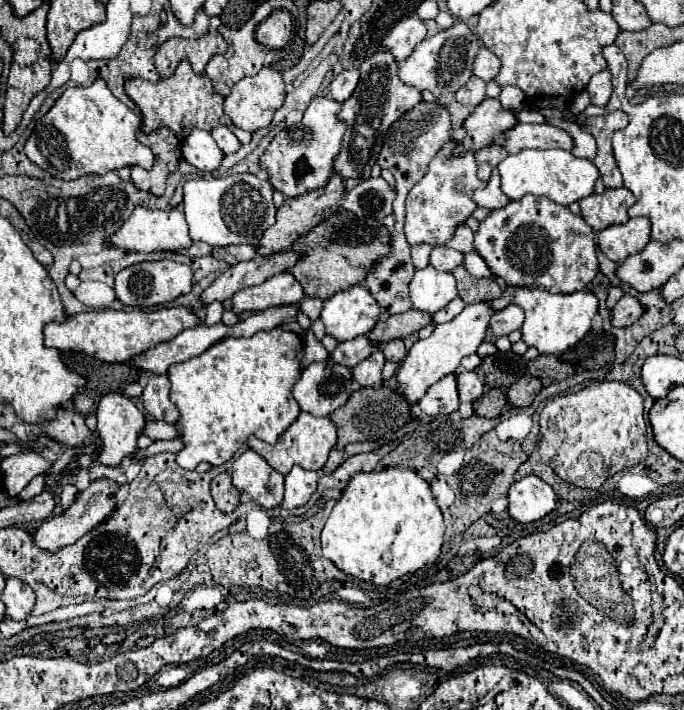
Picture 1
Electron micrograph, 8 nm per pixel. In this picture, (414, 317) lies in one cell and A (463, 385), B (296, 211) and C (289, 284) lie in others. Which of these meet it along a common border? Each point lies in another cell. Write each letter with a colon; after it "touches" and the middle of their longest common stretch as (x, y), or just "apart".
A: apart
B: apart
C: apart

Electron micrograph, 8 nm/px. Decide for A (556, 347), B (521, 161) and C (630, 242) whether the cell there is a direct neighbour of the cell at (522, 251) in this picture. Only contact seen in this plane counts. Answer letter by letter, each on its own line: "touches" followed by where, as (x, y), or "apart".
A: touches (546, 289)
B: touches (540, 195)
C: touches (595, 241)

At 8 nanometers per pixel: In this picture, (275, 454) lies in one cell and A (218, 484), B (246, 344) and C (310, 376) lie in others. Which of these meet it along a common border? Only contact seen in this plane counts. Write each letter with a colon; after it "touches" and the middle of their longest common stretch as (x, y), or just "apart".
A: apart
B: touches (278, 436)
C: touches (314, 415)

